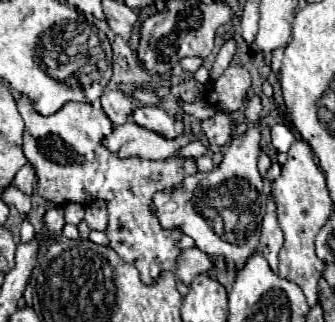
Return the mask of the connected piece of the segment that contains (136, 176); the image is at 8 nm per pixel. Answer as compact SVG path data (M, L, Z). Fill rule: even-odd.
M21 96L17 100L19 114L25 120L25 136L23 136L23 152L27 160L35 166L37 172L37 192L45 200L53 202L55 206L65 206L69 202L89 206L95 200L105 200L107 202L107 212L109 212L109 224L107 224L107 238L109 246L129 264L135 264L135 268L141 274L141 280L145 284L155 284L161 272L175 272L177 270L177 258L181 254L181 248L177 242L181 240L183 232L179 228L165 230L155 212L151 210L153 196L161 190L171 192L179 190L183 180L187 176L197 174L195 158L167 158L167 160L145 160L145 158L119 158L111 150L103 146L103 138L111 134L113 122L107 118L107 114L101 110L99 100L95 104L81 104L81 102L67 102L59 112L51 116L41 116L39 112L33 110L33 104L29 102L27 96Z

